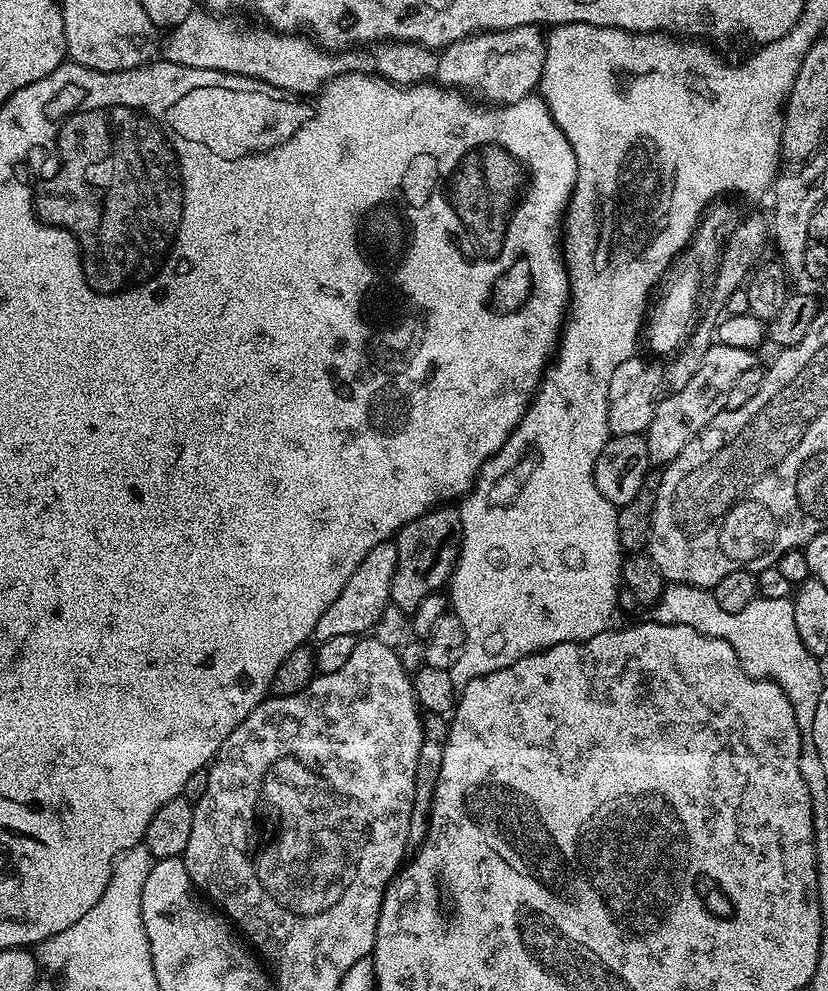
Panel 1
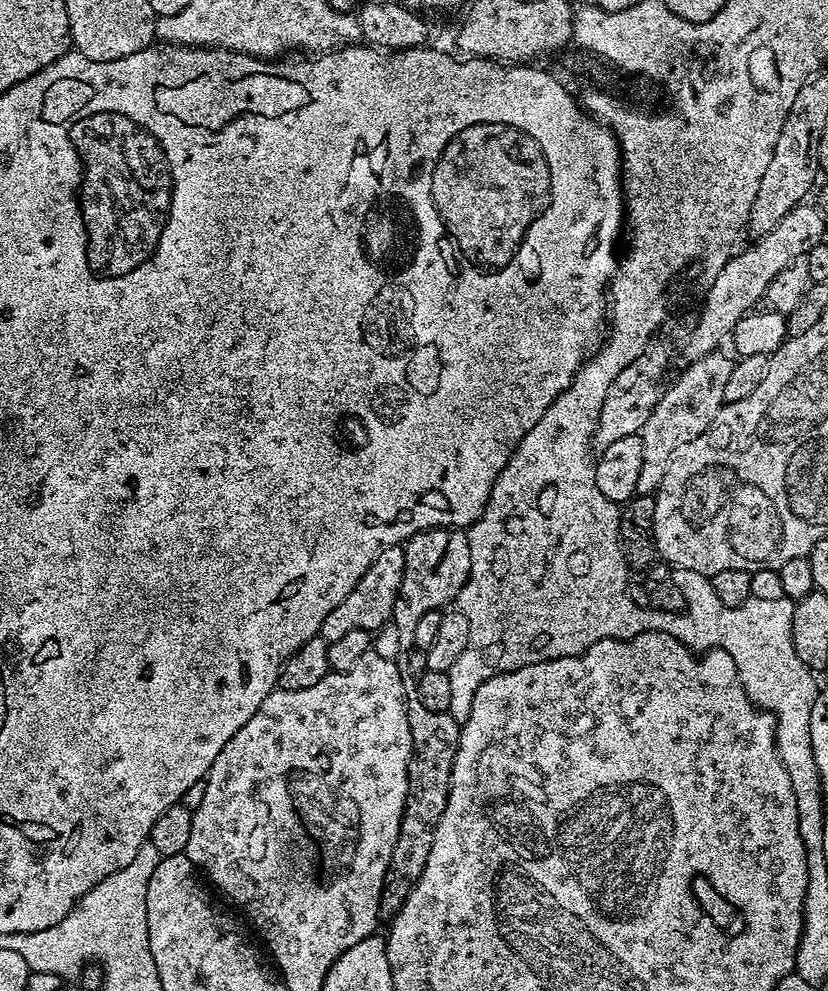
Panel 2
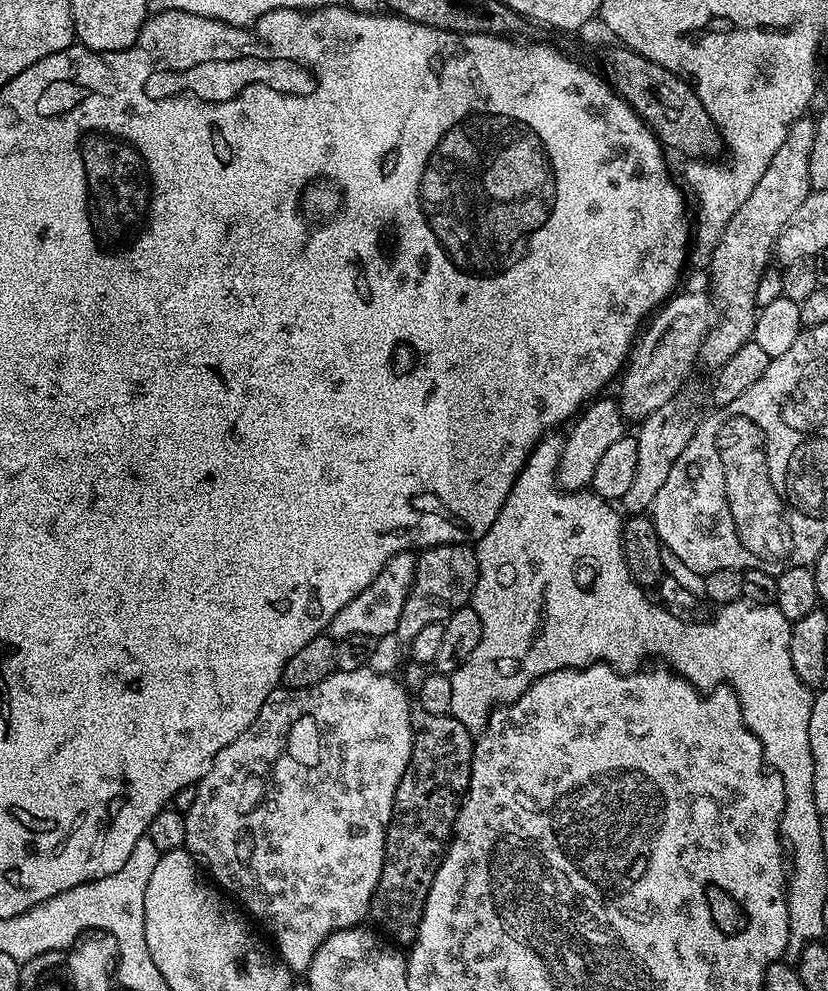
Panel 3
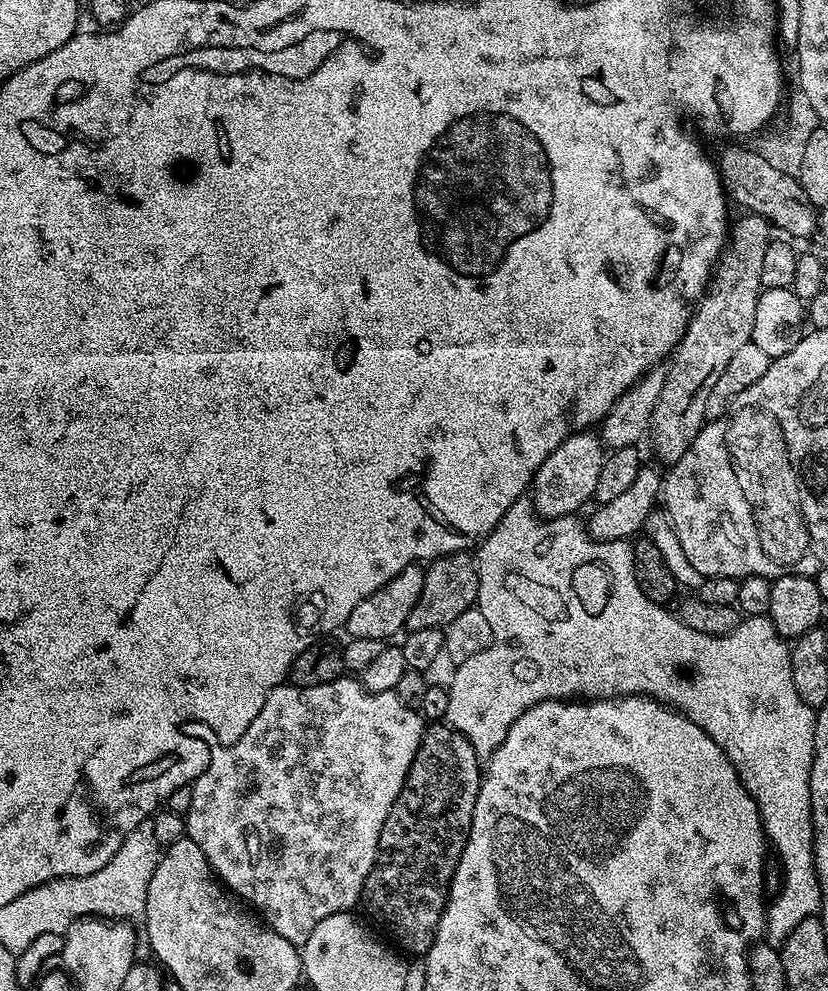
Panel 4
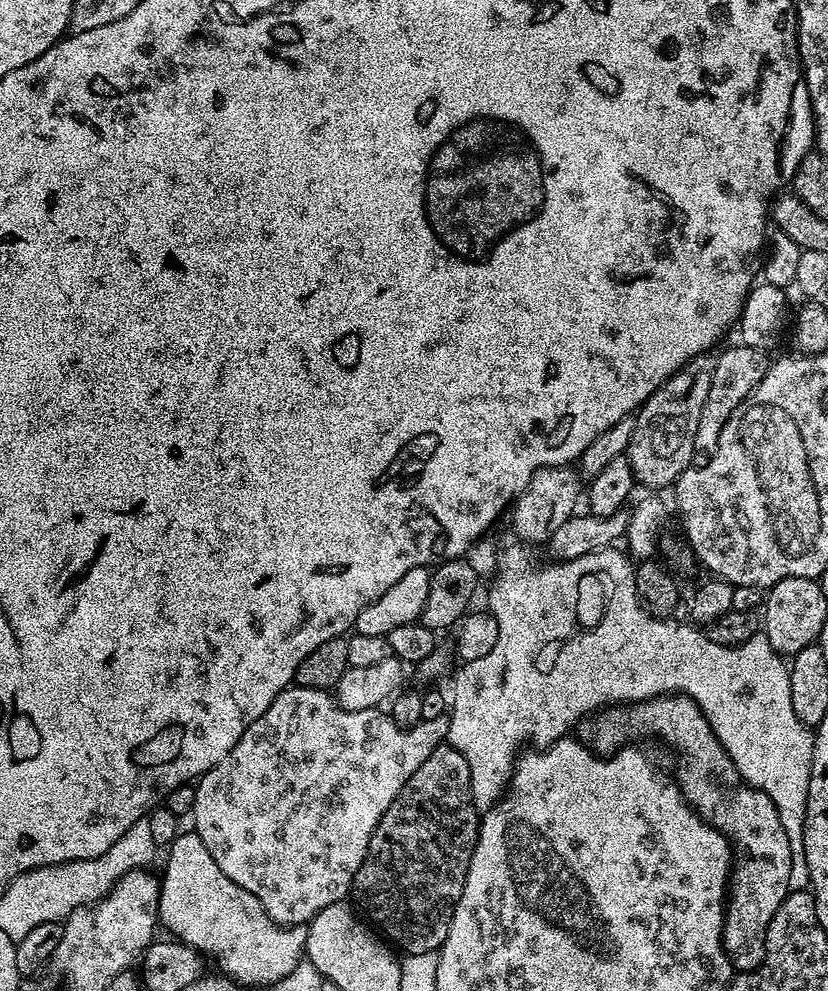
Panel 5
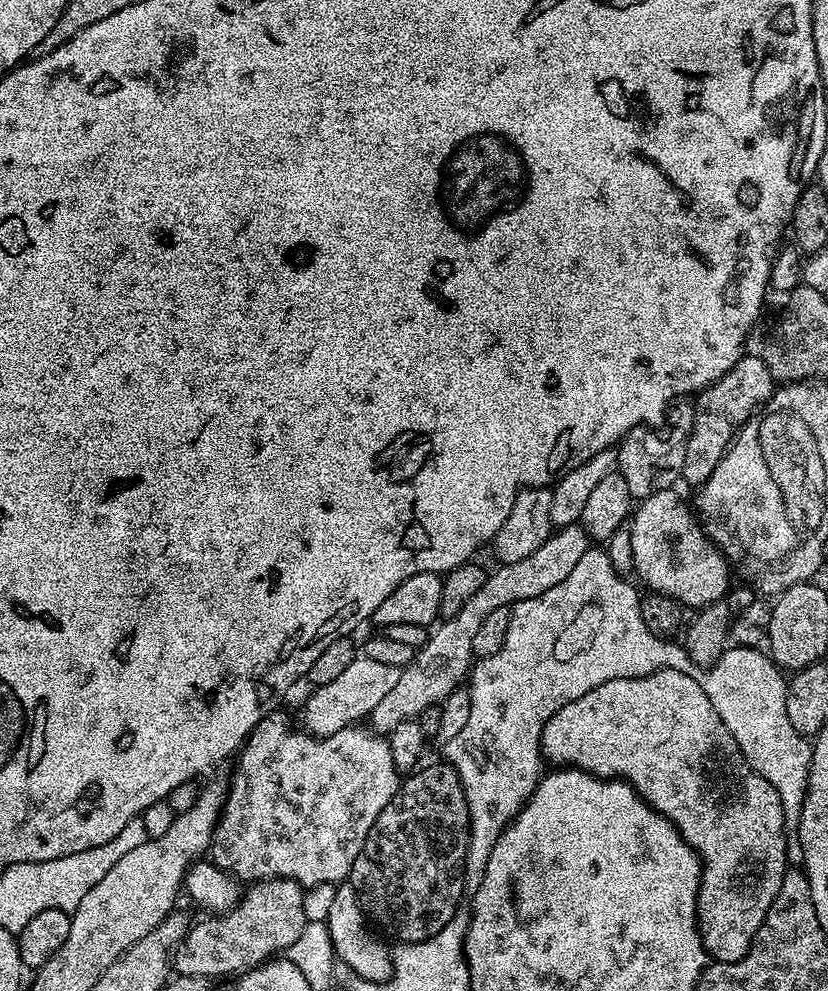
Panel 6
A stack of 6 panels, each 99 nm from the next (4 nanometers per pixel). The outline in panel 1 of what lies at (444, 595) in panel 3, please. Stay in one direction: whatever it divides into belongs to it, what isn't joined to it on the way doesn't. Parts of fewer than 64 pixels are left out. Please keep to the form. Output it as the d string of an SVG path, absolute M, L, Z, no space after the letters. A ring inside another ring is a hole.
M436 506L431 512L406 522L394 537L398 550L398 566L394 566L394 578L390 586L391 607L401 608L410 614L430 594L441 591L451 581L452 571L460 554L462 518L459 507Z

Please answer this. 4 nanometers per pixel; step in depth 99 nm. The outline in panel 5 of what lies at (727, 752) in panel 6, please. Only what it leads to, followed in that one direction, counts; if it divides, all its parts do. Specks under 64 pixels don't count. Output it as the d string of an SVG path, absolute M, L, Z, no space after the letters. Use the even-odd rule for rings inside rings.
M673 694L657 696L654 700L629 702L623 706L608 706L597 711L587 724L587 743L597 754L619 752L621 748L639 741L636 740L639 736L657 736L680 755L680 765L677 766L676 772L674 771L674 779L680 786L680 793L684 795L685 802L705 822L719 830L732 845L732 871L724 909L724 948L728 951L728 958L736 972L752 972L759 968L764 963L766 954L766 930L770 926L770 918L774 918L778 906L782 906L790 891L788 883L792 855L786 829L782 827L782 818L778 818L778 806L774 806L774 802L770 802L770 798L762 794L762 790L750 787L740 777L730 754L726 754L714 730L710 730L710 722L706 722L702 710L689 696Z

